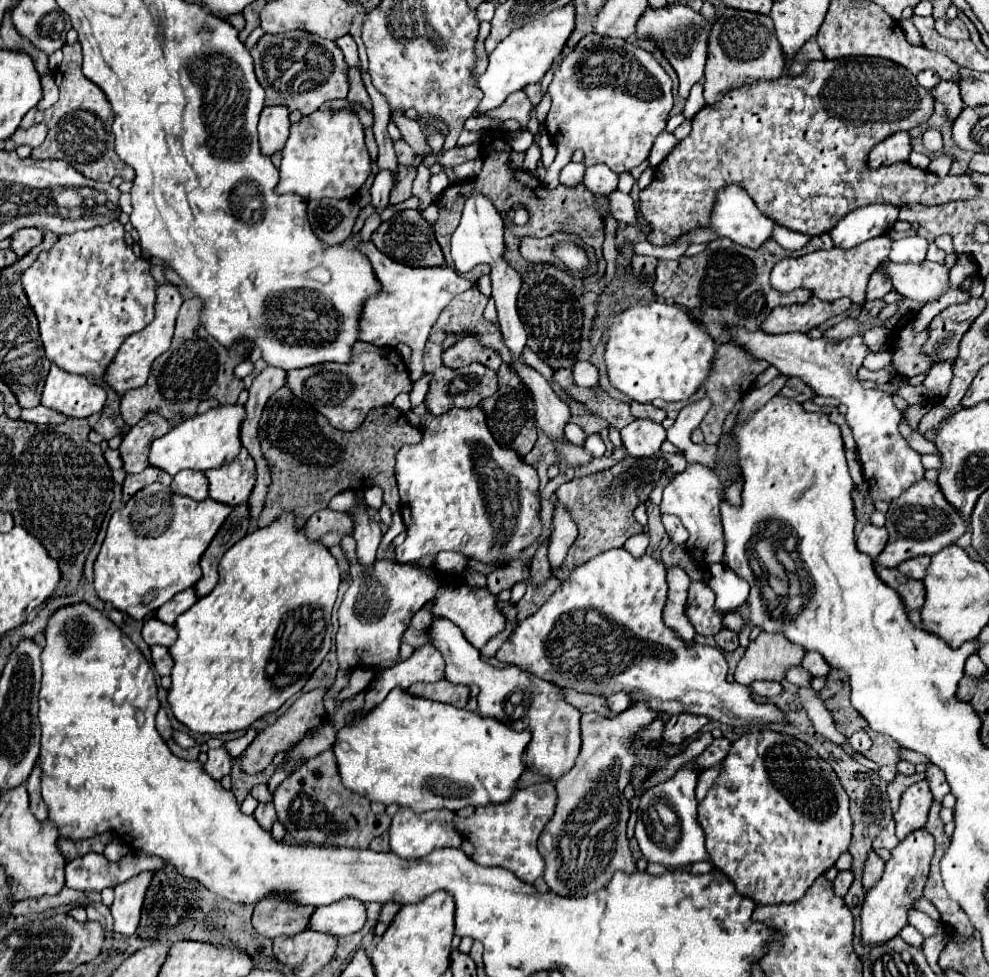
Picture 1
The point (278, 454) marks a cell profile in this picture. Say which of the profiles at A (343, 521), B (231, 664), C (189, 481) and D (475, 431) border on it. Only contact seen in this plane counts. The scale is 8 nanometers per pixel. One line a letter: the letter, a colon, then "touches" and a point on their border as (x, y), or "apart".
A: touches (313, 514)
B: touches (282, 516)
C: apart
D: touches (394, 467)

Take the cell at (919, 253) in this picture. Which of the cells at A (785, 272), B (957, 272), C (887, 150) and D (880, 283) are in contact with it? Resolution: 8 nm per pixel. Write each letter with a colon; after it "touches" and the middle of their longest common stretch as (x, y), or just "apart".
A: touches (890, 249)
B: apart
C: apart
D: apart

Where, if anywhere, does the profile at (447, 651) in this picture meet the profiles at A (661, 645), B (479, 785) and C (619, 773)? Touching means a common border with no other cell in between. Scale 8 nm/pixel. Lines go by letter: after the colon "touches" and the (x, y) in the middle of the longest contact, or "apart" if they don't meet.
A: touches (535, 675)
B: touches (513, 729)
C: touches (579, 749)

